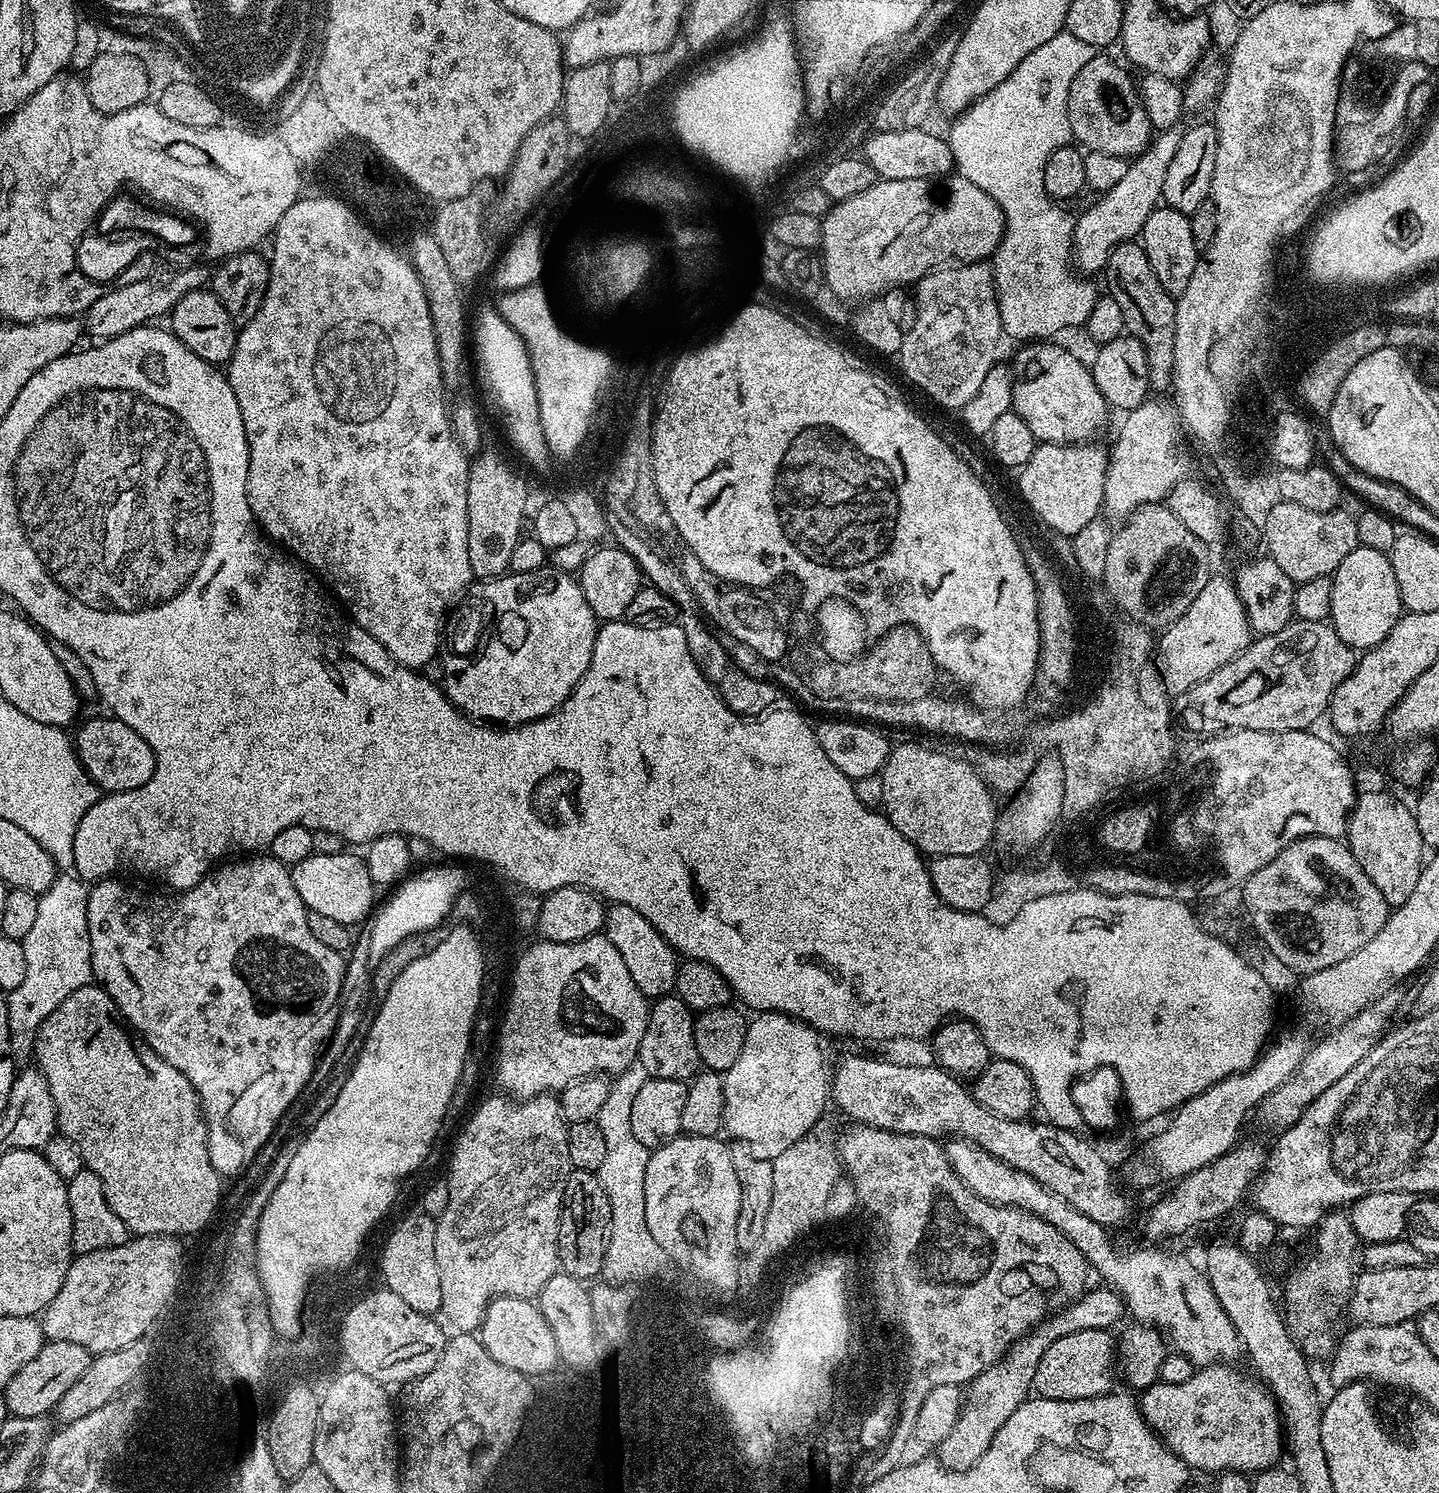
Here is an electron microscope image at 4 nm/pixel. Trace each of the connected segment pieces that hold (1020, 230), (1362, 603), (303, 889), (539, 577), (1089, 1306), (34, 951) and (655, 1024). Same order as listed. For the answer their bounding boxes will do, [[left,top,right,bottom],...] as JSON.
[[946,30,1098,342],[1330,546,1402,650],[290,850,378,926],[442,570,598,726],[938,1286,1126,1472],[7,874,91,1062],[638,994,702,1082]]

